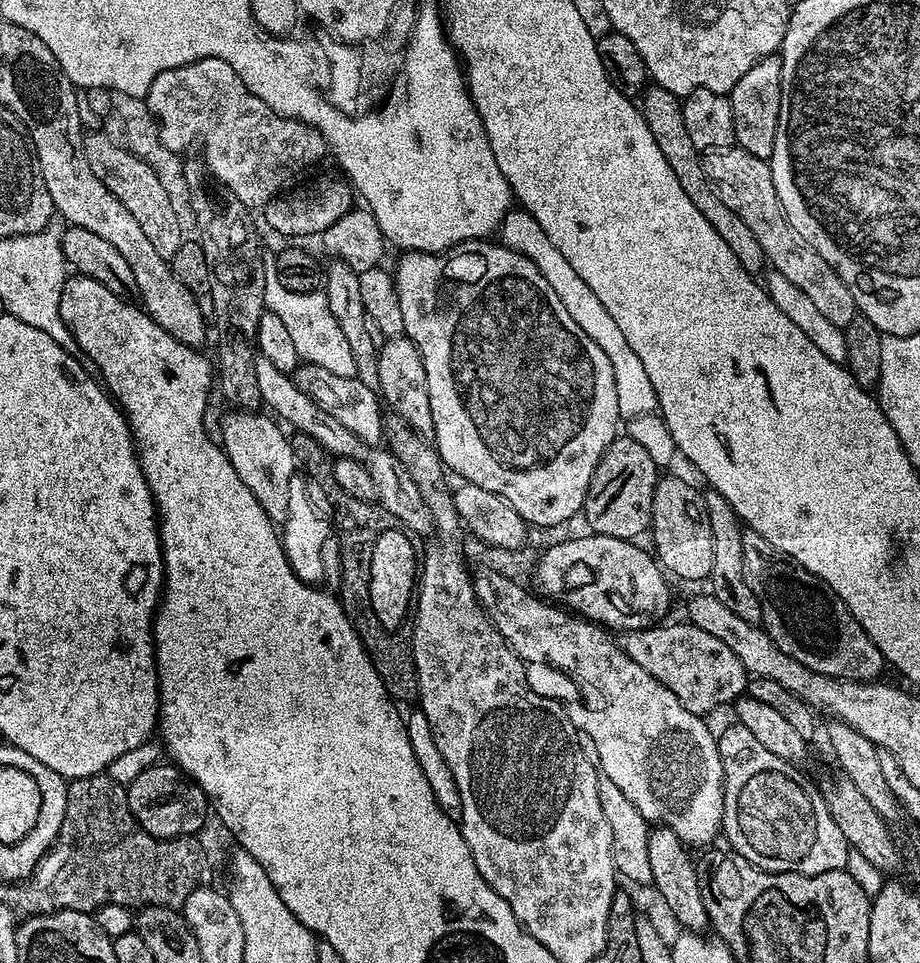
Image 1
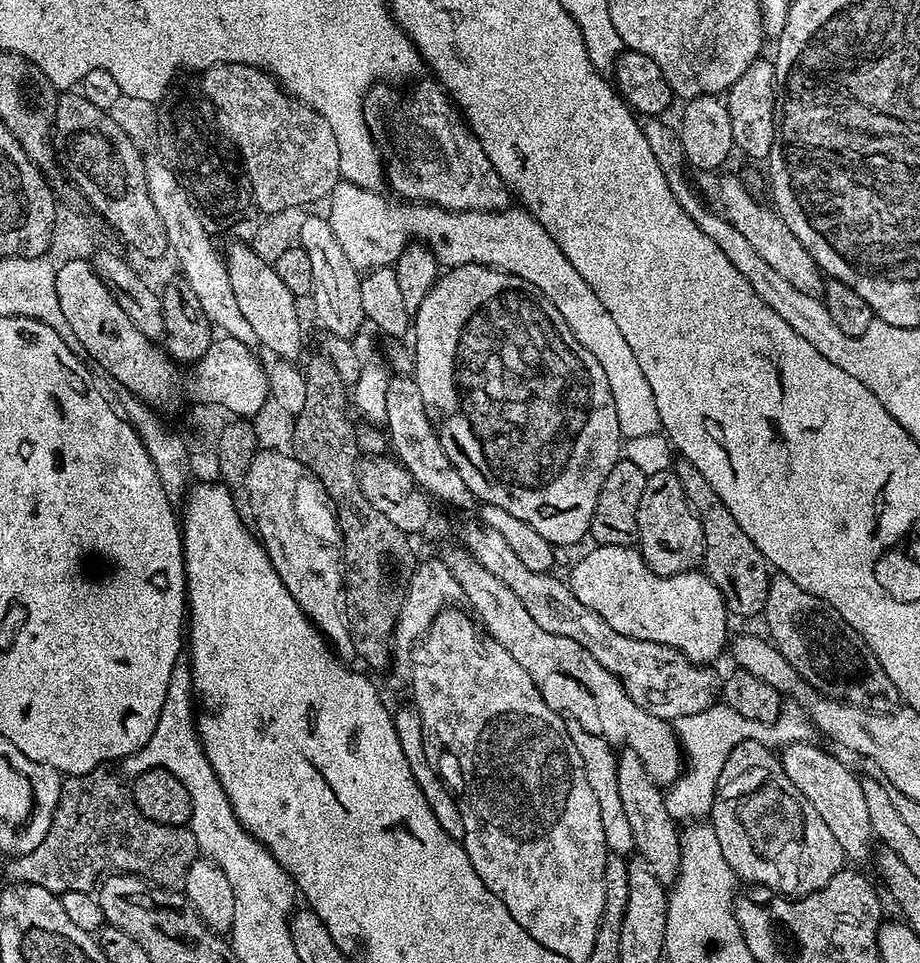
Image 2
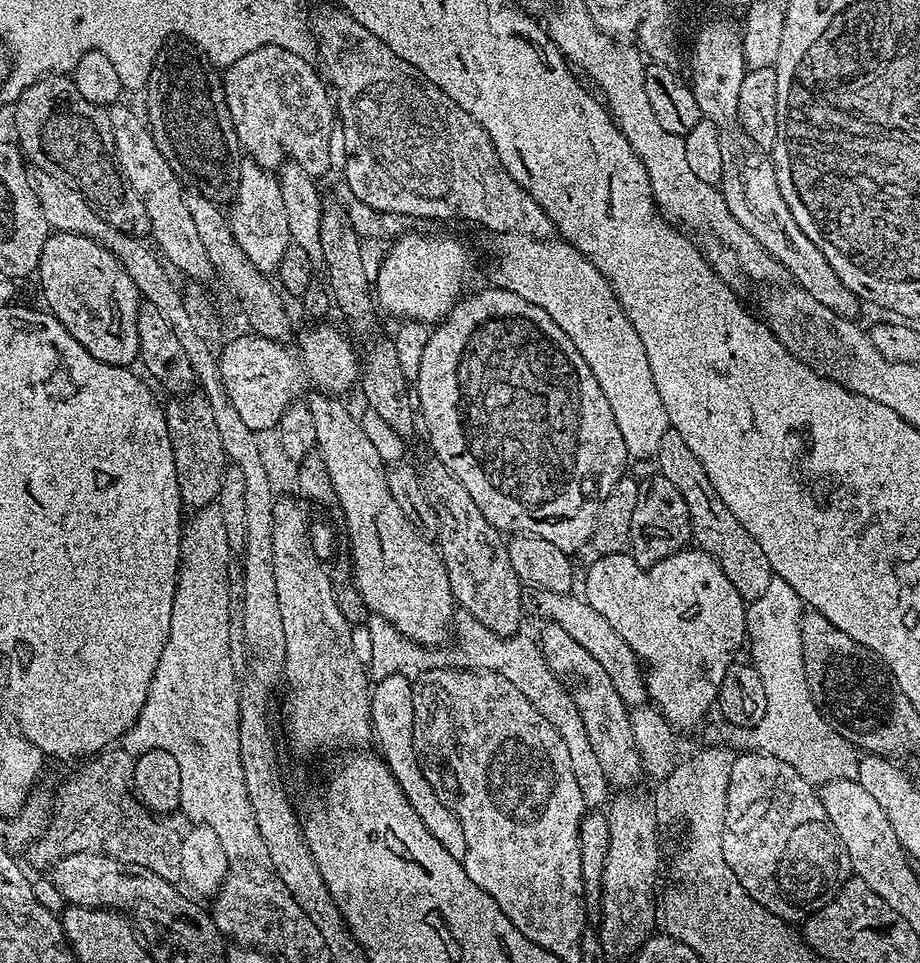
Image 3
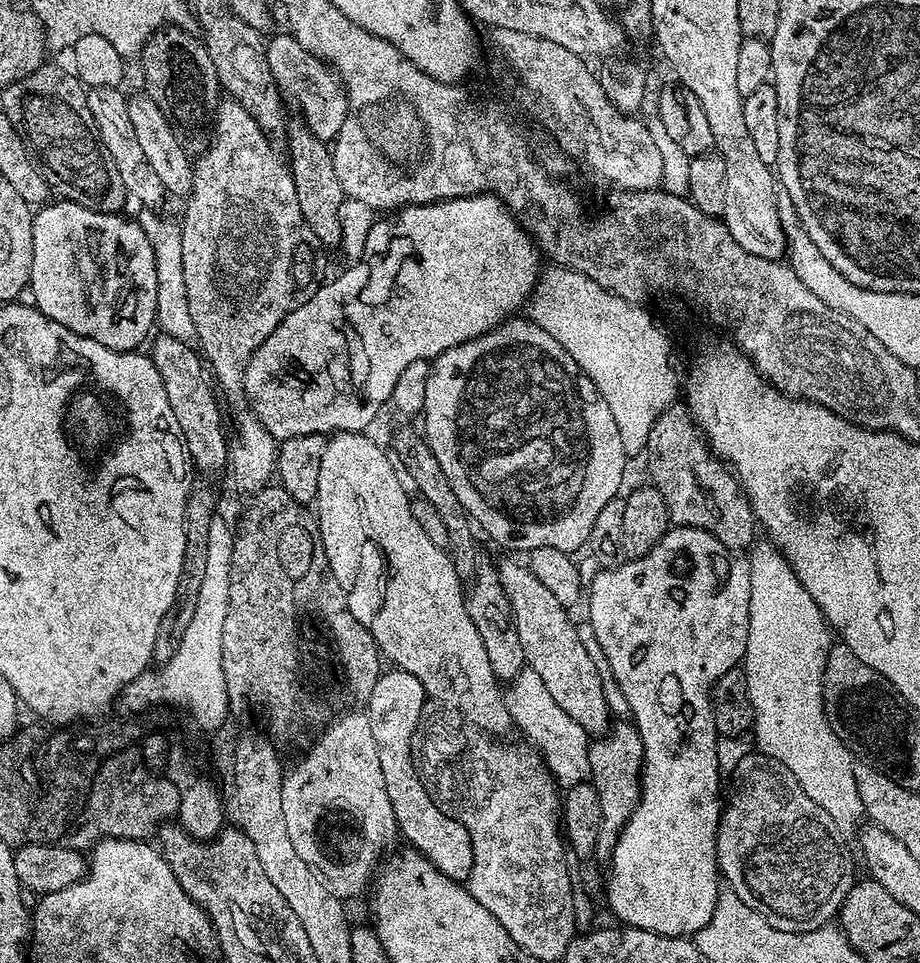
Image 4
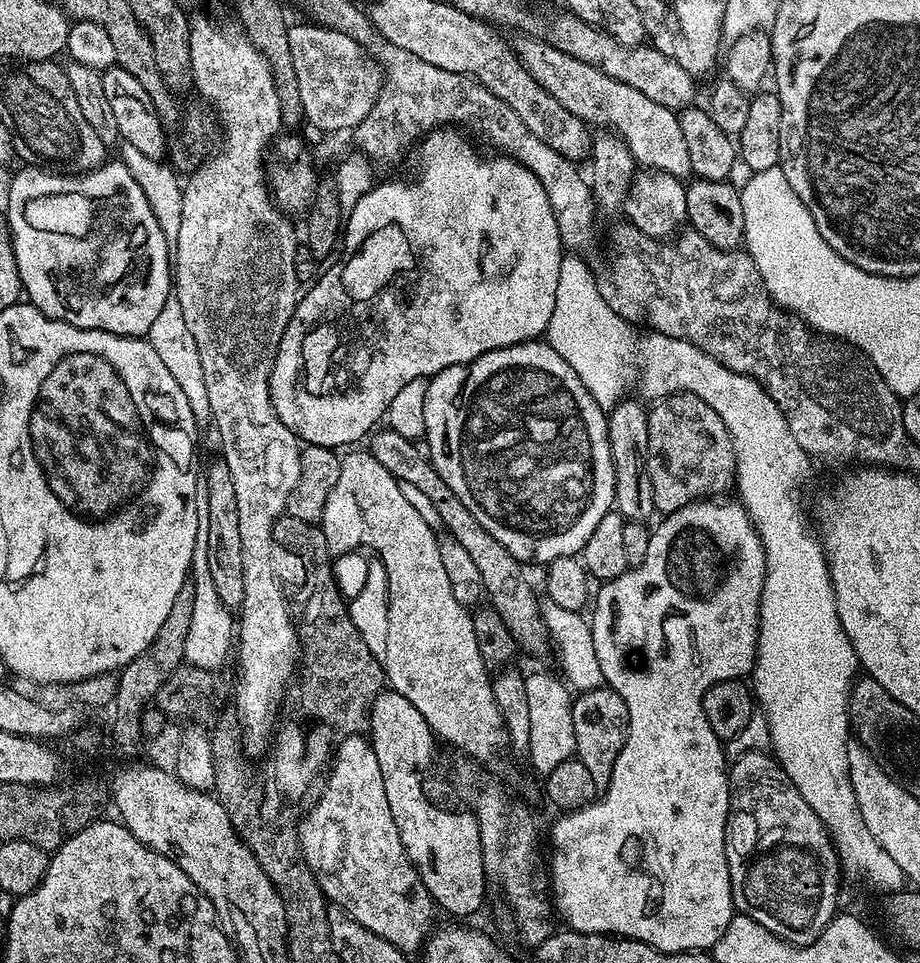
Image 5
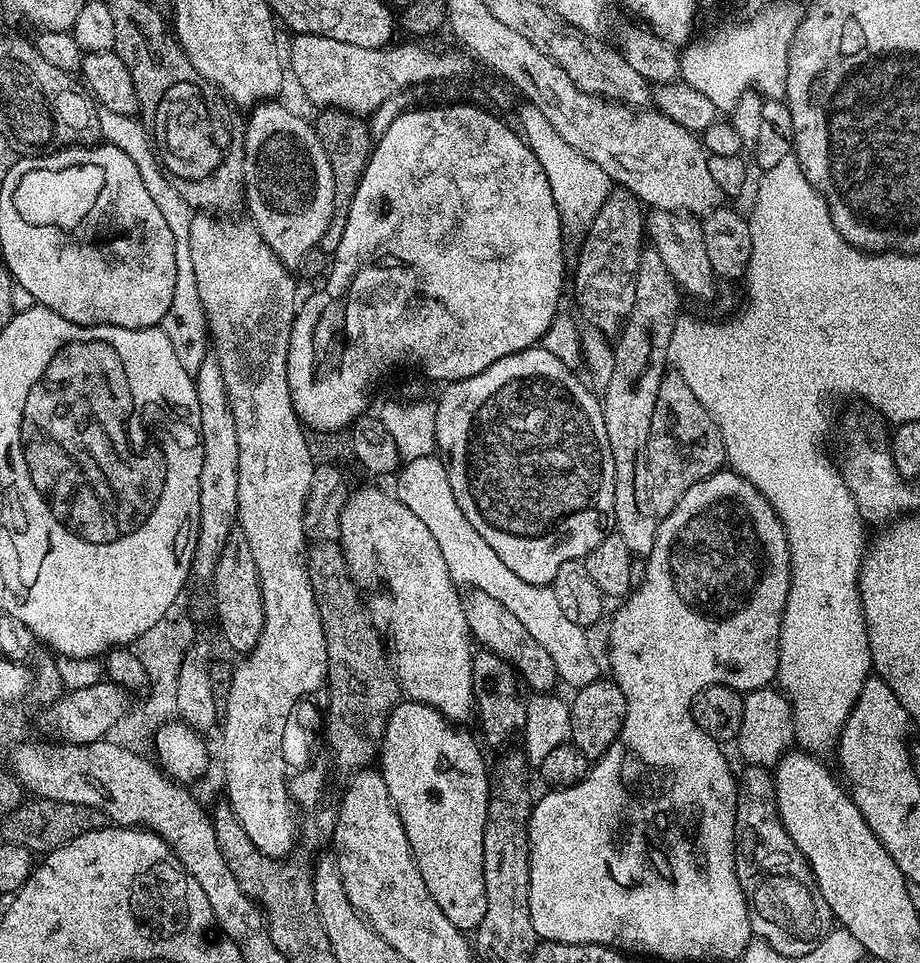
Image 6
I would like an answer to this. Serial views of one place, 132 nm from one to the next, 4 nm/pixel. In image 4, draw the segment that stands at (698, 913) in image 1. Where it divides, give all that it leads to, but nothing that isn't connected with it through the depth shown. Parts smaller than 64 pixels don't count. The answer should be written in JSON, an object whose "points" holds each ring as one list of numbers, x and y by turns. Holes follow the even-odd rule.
{"points":[[504,560,498,564,498,571,502,590,512,607,512,621,518,630,518,642,522,642,525,665,532,668,534,674,538,674,538,678,542,678,542,682,546,682,546,690,550,690,554,702,558,702,558,706,562,706,562,710,566,710,566,714,570,714,570,718,574,718,574,722,578,722,578,726,582,726,582,730,586,730,589,737,595,738,604,735,610,727,606,694,602,692,602,678,598,678,596,663,590,658,590,654,586,654,586,646,582,646,580,641,577,621,572,621,568,617,569,609,566,605,558,602,558,598,554,598,551,590,547,586,542,586,542,582,538,582,538,578,534,578,527,563,520,561,519,564,516,560]]}

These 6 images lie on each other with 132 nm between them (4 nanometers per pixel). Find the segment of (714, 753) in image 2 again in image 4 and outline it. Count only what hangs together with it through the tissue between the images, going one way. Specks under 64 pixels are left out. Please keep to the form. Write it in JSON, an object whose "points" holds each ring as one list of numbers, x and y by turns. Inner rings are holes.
{"points":[[771,542,757,543,752,554,753,556,750,556,750,630,746,638,742,671,746,678,746,686,750,694,752,708,756,712,754,721,755,747,758,749,759,755,774,758,774,762,782,762,782,766,786,766,786,770,790,770,790,774,794,774,794,778,798,778,798,786,802,786,802,790,806,790,806,795,814,802,818,802,818,806,822,806,822,810,826,810,826,814,830,814,830,818,834,818,834,826,838,826,840,832,851,834,853,831,852,833,855,833,861,827,862,821,866,816,862,806,862,798,858,794,858,782,854,782,854,766,857,761,854,759,852,749,843,744,838,738,838,734,834,734,834,730,828,721,828,716,824,713,824,667,826,666,826,658,834,647,834,633,829,628,828,622,818,606,818,602,814,602,814,598,810,598,810,594,806,594,806,586,800,584,800,579,794,574,792,565,776,549,775,544]]}

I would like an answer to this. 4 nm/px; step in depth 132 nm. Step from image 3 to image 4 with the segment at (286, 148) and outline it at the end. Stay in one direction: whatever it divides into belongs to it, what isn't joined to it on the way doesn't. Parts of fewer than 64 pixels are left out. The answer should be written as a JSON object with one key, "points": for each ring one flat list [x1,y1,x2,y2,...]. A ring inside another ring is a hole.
{"points":[[290,34,283,35,269,39,266,44,274,82,289,101,292,99,304,111,303,122,318,139,335,141,348,113,348,96,344,93,344,85,324,61,310,54,310,50,304,49]]}

